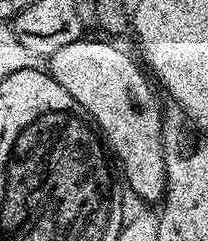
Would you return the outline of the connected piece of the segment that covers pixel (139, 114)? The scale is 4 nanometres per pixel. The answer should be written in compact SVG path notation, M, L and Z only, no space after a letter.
M83 37L72 41L72 45L64 45L64 49L56 49L56 53L48 57L48 73L93 119L124 176L125 186L130 186L144 202L157 204L166 194L162 148L164 103L158 100L150 84L151 76L143 70L139 60L121 51L114 44L117 42L106 42L110 43Z

